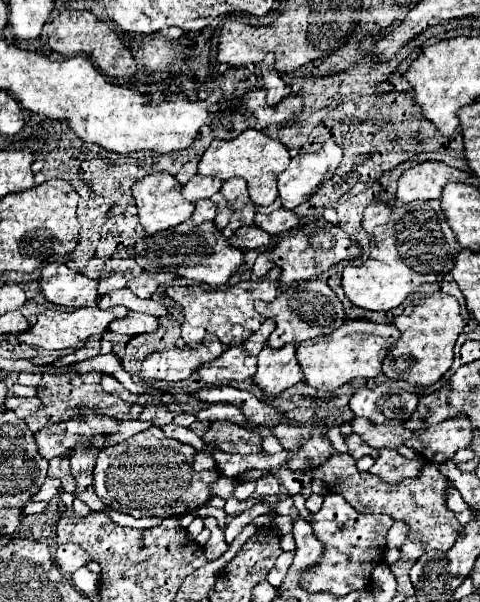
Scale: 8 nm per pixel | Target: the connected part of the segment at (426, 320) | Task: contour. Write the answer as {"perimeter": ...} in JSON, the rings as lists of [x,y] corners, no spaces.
{"perimeter":[[[430,294],[422,298],[418,306],[406,308],[404,314],[394,320],[394,326],[402,336],[384,358],[382,372],[392,380],[406,380],[414,386],[430,386],[438,382],[452,366],[452,350],[464,328],[458,300],[448,294]]]}

